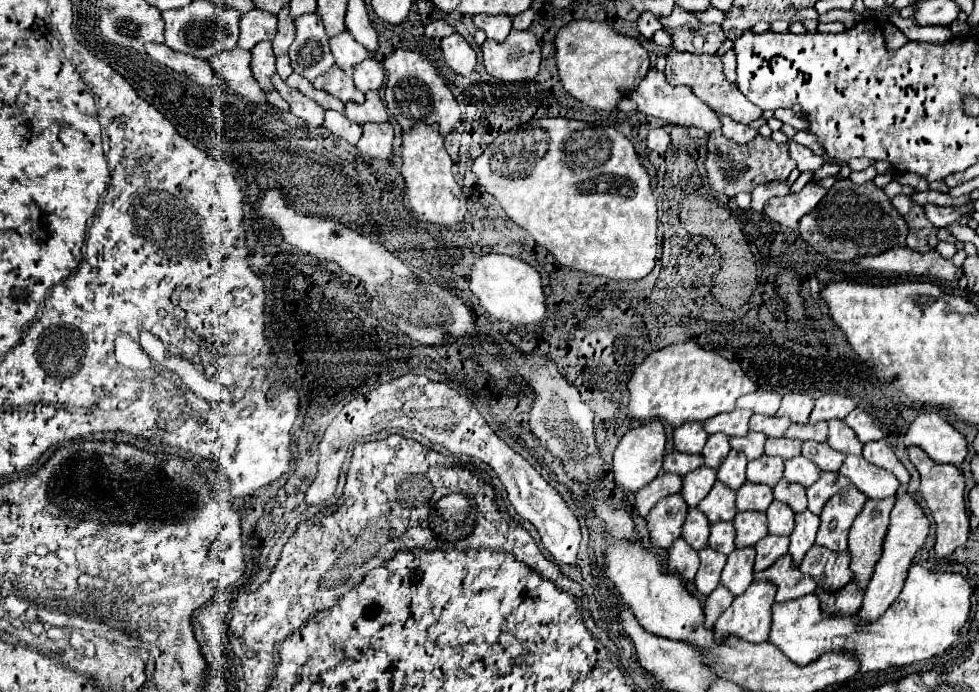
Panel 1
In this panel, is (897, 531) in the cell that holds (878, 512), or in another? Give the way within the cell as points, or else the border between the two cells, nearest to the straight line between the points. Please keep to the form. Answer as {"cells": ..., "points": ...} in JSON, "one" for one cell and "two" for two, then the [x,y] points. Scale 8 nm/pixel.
{"cells":"two","points":[[865,589],[874,575],[876,564],[882,557],[883,543],[887,536],[888,526],[890,525],[890,514],[896,503],[895,496]]}

